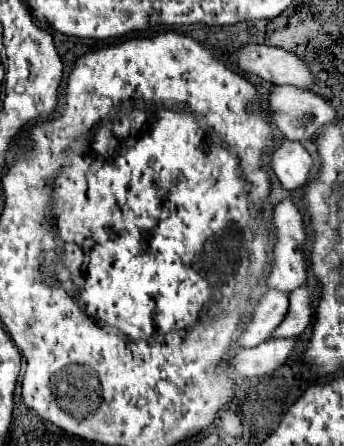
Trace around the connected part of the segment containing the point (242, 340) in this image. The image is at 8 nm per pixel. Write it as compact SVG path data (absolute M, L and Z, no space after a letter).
M267 291L255 309L251 311L251 317L247 325L243 327L237 343L239 347L255 347L271 337L275 327L281 323L289 307L289 295L279 291Z

